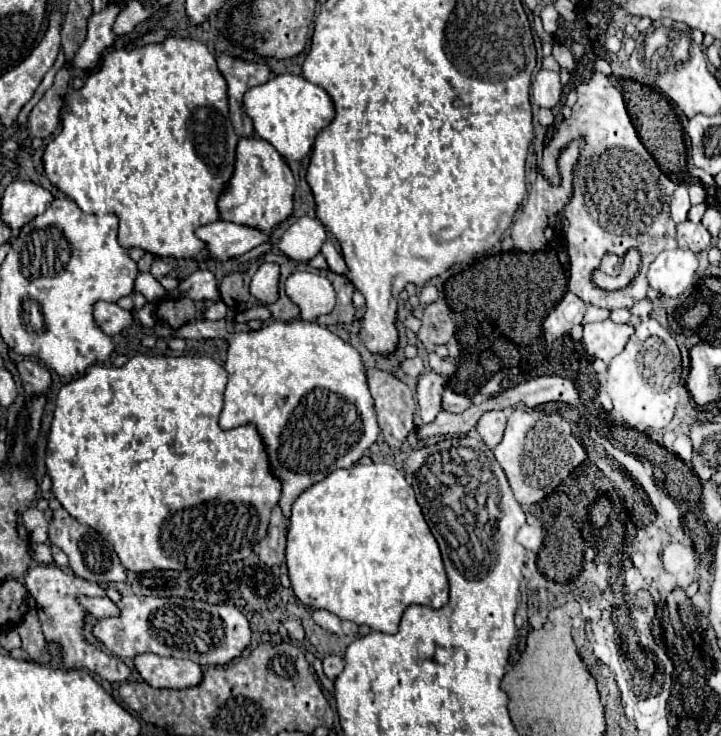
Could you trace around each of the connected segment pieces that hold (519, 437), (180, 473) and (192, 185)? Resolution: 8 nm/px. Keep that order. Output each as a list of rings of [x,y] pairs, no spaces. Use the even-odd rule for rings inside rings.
[[[516,408],[508,416],[508,426],[502,442],[494,448],[498,464],[504,468],[510,488],[520,504],[534,504],[550,494],[560,482],[564,482],[574,468],[586,460],[584,446],[572,436],[570,424],[558,414],[546,414],[542,410]]]
[[[138,354],[136,358],[128,360],[120,367],[94,364],[92,368],[88,368],[84,376],[62,386],[62,390],[58,392],[56,412],[52,418],[50,436],[46,444],[46,470],[48,476],[52,478],[52,492],[72,518],[76,518],[80,524],[94,528],[102,538],[106,538],[114,546],[126,570],[132,572],[182,570],[182,568],[216,566],[222,562],[236,562],[248,558],[254,544],[266,536],[270,512],[280,498],[280,482],[270,474],[268,456],[254,426],[248,424],[228,432],[220,430],[219,416],[223,408],[226,382],[228,382],[226,370],[220,364],[216,364],[212,358],[198,358],[198,356],[166,358],[166,356]]]
[[[182,36],[140,48],[110,50],[100,68],[92,70],[80,90],[66,96],[62,132],[44,150],[50,182],[86,214],[114,212],[119,219],[118,242],[142,248],[158,258],[196,256],[204,242],[194,236],[198,226],[216,222],[216,200],[234,172],[238,136],[228,120],[228,86],[210,50]]]

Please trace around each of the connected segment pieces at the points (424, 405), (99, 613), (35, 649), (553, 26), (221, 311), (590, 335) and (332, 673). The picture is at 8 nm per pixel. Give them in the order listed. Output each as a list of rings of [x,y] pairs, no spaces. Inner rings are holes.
[[[432,368],[420,374],[418,378],[418,404],[420,404],[420,416],[422,422],[432,422],[436,414],[442,410],[442,392],[446,386],[446,378],[442,374],[436,374]]]
[[[80,596],[80,606],[86,608],[86,612],[94,618],[106,618],[106,616],[118,616],[118,608],[114,602],[104,598],[86,598]]]
[[[36,610],[27,612],[20,620],[20,624],[16,626],[16,630],[20,632],[22,648],[28,652],[28,656],[34,662],[48,662],[50,660],[50,654],[46,650],[48,644],[44,640]]]
[[[553,4],[546,5],[548,7],[544,7],[541,11],[541,19],[543,23],[544,30],[549,34],[554,34],[554,31],[558,29],[558,22],[560,15],[556,11]]]
[[[216,302],[216,304],[212,304],[206,312],[204,312],[204,320],[222,320],[222,318],[226,318],[226,304],[224,302]]]
[[[612,320],[584,324],[582,343],[591,358],[610,362],[620,354],[632,336],[634,328],[630,324],[614,324]]]
[[[326,656],[322,662],[324,662],[324,674],[328,678],[336,678],[344,668],[344,660],[340,656]]]

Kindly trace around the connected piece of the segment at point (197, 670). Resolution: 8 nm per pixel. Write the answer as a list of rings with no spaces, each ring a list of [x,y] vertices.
[[[140,654],[134,658],[134,666],[152,688],[190,688],[202,680],[202,668],[184,658]]]

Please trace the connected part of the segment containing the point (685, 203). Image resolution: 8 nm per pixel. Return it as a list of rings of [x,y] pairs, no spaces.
[[[680,184],[680,186],[676,188],[676,192],[672,194],[672,200],[670,200],[670,212],[672,212],[672,220],[674,220],[674,222],[684,222],[684,220],[686,220],[688,210],[690,210],[688,186],[686,186],[686,184]]]

